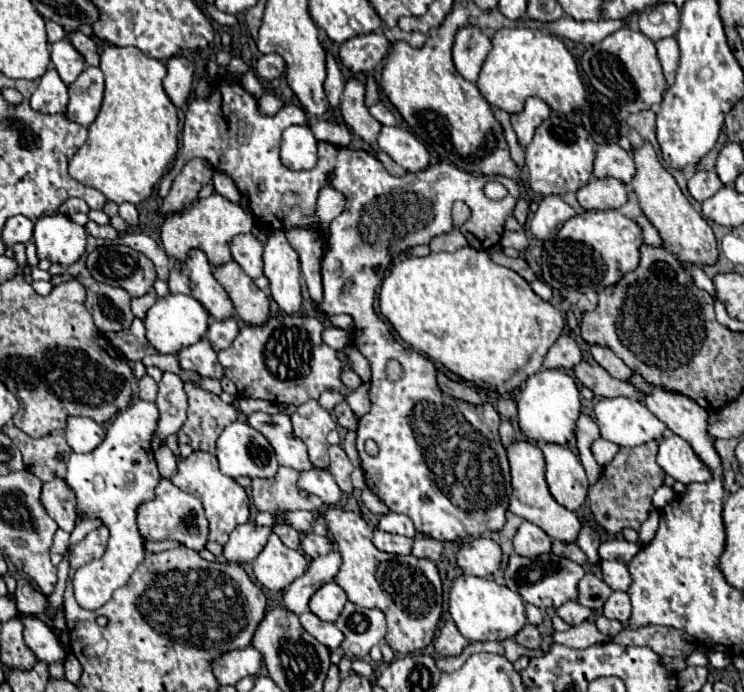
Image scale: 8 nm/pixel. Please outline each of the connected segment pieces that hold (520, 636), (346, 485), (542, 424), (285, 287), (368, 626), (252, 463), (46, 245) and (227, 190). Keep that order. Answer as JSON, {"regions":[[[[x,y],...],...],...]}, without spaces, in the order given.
{"regions":[[[[526,624],[526,626],[514,636],[514,640],[516,640],[518,646],[524,646],[524,648],[538,648],[538,646],[540,646],[540,640],[542,640],[542,634],[538,632],[536,626]]],[[[330,446],[330,468],[332,476],[336,478],[338,486],[342,492],[346,494],[352,494],[352,482],[350,482],[350,474],[354,470],[352,462],[348,460],[346,452],[342,446]]],[[[542,370],[530,376],[518,394],[518,424],[530,440],[568,444],[580,416],[580,390],[568,372]]],[[[284,230],[270,232],[264,244],[264,276],[270,280],[270,292],[280,310],[294,314],[300,308],[300,264],[296,250],[288,244]]],[[[346,602],[342,614],[334,622],[344,634],[342,650],[348,658],[366,658],[370,648],[386,636],[386,618],[380,610],[370,610]]],[[[232,422],[230,426],[222,430],[222,434],[216,440],[216,456],[220,462],[220,472],[232,478],[238,478],[238,476],[272,478],[278,470],[278,462],[276,462],[272,446],[260,432],[256,432],[246,422]]],[[[44,214],[34,224],[32,240],[38,258],[70,266],[86,252],[86,232],[66,214]]],[[[214,172],[214,188],[218,194],[240,204],[240,192],[238,192],[236,184],[232,184],[232,180],[228,180],[228,176],[224,176],[224,172]]]]}

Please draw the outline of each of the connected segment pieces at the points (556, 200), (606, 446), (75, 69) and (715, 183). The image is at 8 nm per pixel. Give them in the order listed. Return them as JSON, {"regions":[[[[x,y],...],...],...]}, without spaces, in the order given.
{"regions":[[[[560,194],[546,196],[540,202],[534,218],[530,220],[530,232],[540,240],[548,240],[548,238],[552,238],[554,230],[558,230],[574,214],[576,214],[574,208],[570,204],[566,204]]],[[[598,438],[598,440],[592,442],[592,454],[594,454],[596,462],[598,462],[602,468],[604,468],[608,462],[612,462],[612,458],[616,456],[618,450],[620,450],[618,444],[608,442],[608,440],[604,440],[604,438]]],[[[68,38],[52,44],[52,64],[58,70],[60,78],[66,84],[72,84],[80,72],[86,68],[86,60],[80,56],[80,52],[76,52],[76,48],[72,46],[72,42]]],[[[698,170],[698,172],[688,180],[688,190],[690,190],[690,194],[692,194],[698,202],[714,196],[722,186],[724,186],[724,184],[720,182],[720,178],[718,178],[718,174],[716,174],[714,170]]]]}

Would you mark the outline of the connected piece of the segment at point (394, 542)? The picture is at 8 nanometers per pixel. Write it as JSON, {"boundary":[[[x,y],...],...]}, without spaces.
{"boundary":[[[374,530],[374,538],[372,538],[374,546],[382,552],[392,552],[392,554],[410,554],[412,550],[412,538],[406,536],[398,536],[398,534],[388,534],[388,532],[380,532]]]}

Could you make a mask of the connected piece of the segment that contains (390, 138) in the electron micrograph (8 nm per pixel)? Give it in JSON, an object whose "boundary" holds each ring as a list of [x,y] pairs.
{"boundary":[[[382,126],[376,146],[406,172],[422,172],[430,166],[430,154],[426,146],[404,128]]]}

